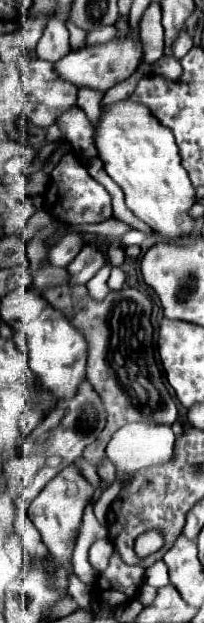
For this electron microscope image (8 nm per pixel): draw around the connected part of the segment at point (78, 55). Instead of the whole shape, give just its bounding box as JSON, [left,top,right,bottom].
[56,33,144,91]

